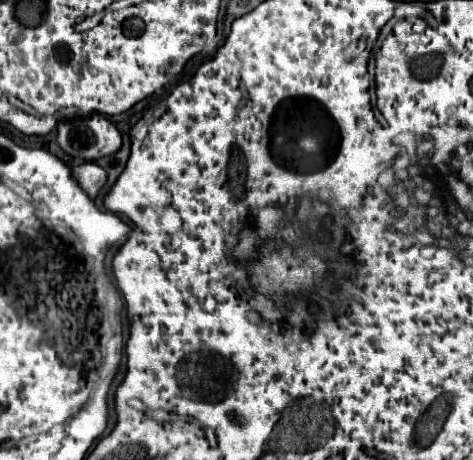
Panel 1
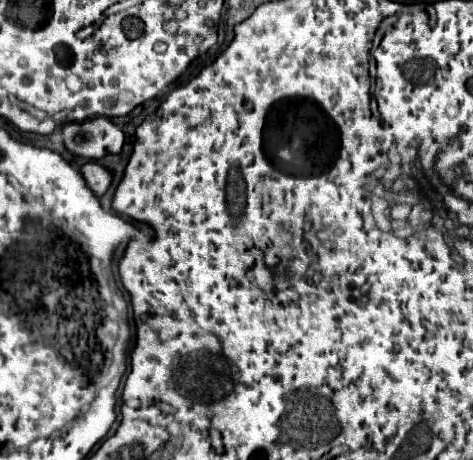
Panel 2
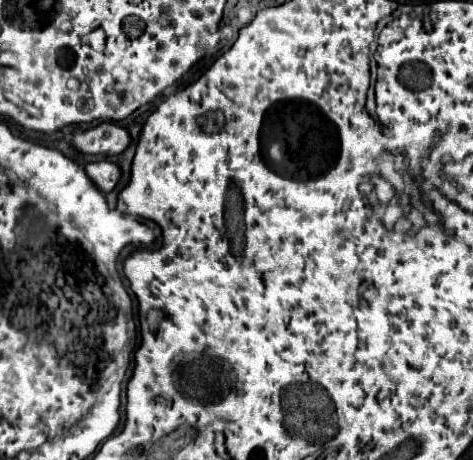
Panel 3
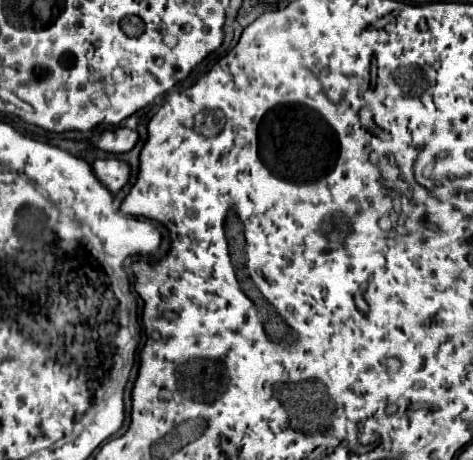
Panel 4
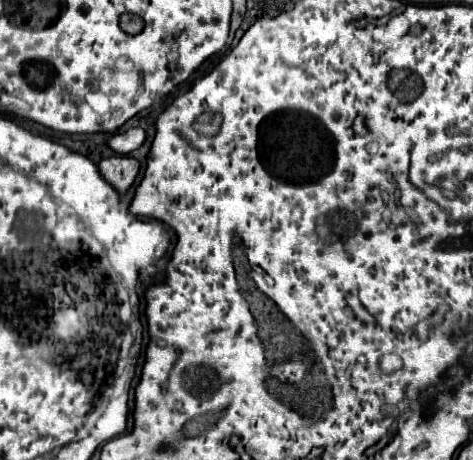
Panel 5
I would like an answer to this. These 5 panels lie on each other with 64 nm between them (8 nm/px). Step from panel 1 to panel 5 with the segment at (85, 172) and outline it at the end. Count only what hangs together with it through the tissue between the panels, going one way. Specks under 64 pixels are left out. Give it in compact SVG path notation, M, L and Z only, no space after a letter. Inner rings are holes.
M112 156L104 158L98 168L106 176L106 180L116 186L120 194L126 194L140 172L140 162L130 156Z

